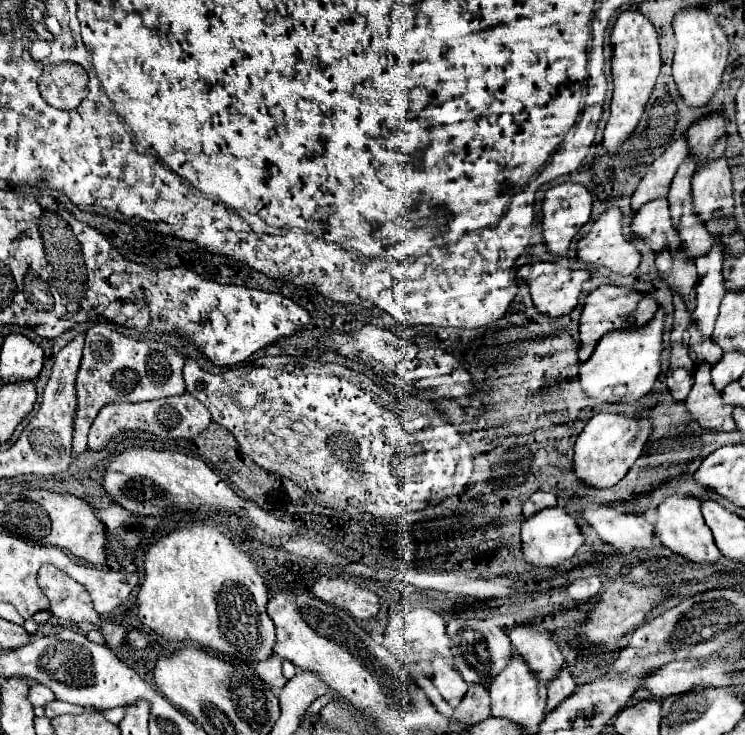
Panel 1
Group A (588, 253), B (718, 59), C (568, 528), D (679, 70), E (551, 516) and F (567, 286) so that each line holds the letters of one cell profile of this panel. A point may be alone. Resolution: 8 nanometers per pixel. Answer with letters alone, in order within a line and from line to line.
A
B D
C E
F

